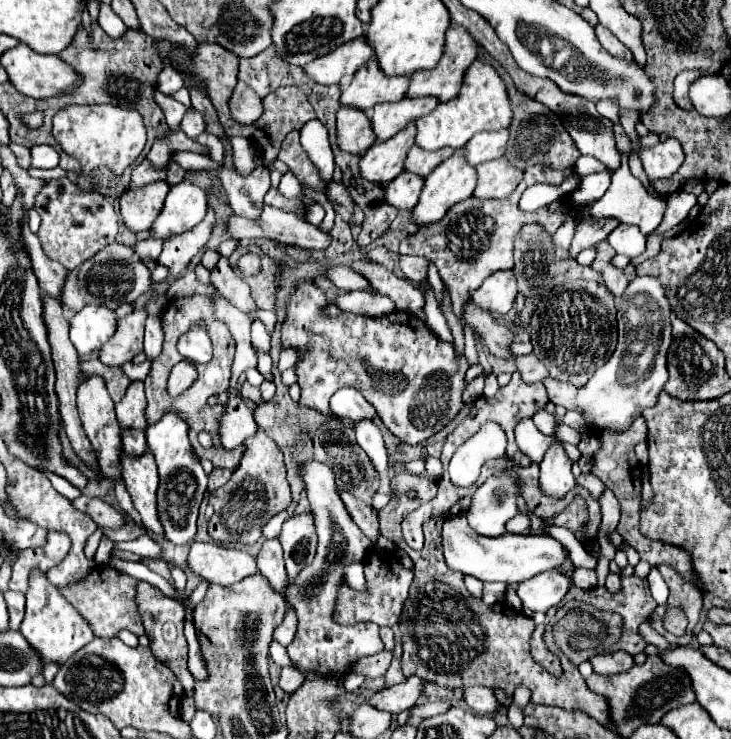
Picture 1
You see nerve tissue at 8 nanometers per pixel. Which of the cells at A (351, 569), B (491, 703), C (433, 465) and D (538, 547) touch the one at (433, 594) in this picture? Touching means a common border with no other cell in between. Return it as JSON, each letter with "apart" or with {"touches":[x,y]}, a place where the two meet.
{"A":"apart","B":{"touches":[475,685]},"C":{"touches":[431,477]},"D":{"touches":[445,560]}}

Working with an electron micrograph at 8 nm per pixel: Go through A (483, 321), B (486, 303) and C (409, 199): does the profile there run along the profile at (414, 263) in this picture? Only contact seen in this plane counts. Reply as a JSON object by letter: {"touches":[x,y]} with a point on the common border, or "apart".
{"A":"apart","B":"apart","C":"apart"}

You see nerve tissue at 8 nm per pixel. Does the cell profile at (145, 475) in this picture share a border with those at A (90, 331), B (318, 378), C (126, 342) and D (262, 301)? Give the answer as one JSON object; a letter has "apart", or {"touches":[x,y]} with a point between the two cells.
{"A":"apart","B":"apart","C":"apart","D":"apart"}

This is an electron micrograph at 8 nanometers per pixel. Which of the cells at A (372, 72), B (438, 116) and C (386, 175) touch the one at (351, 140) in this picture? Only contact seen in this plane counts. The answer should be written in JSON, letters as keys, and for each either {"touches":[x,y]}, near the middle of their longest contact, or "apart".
{"A":{"touches":[354,108]},"B":"apart","C":{"touches":[367,148]}}

